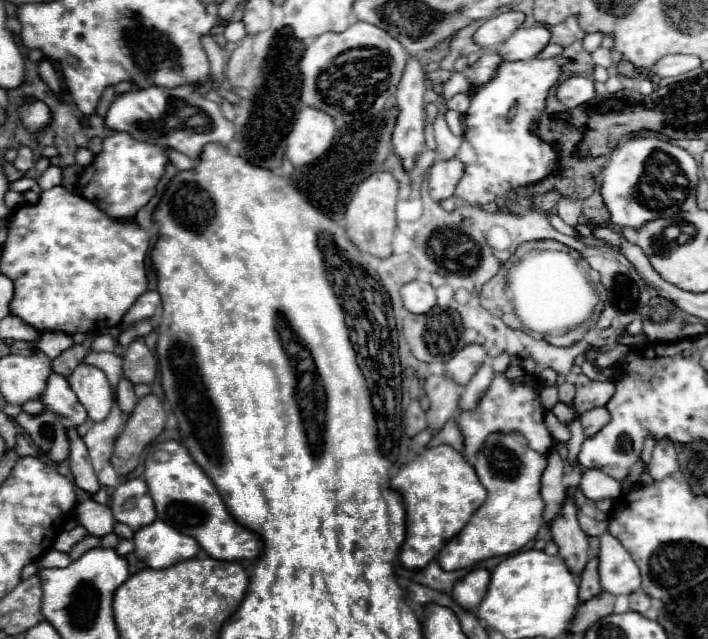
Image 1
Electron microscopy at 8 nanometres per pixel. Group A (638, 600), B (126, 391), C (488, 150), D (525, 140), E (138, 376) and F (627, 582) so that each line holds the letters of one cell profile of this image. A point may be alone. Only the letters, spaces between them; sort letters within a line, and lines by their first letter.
A
B
C D
E
F

